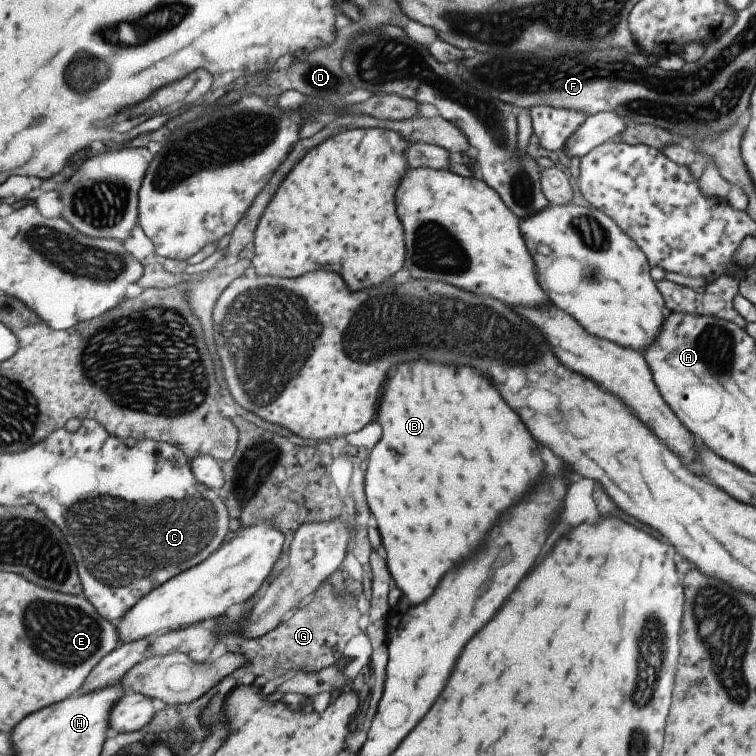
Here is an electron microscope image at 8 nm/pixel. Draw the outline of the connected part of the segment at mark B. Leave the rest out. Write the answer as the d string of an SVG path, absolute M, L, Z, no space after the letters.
M425 360L397 364L397 370L393 370L391 378L387 380L383 400L381 400L379 412L377 412L377 422L379 422L383 434L367 456L369 460L367 460L367 474L364 474L363 485L365 500L367 500L371 514L377 520L377 530L379 530L381 544L385 550L386 567L390 578L395 580L397 588L411 604L419 604L431 594L431 590L437 584L439 574L443 570L451 568L451 562L457 560L459 554L463 554L463 558L465 558L475 548L479 548L481 536L485 536L485 532L495 524L499 514L505 508L509 508L515 500L519 500L523 496L523 492L527 492L527 488L541 476L543 462L539 458L537 444L533 442L533 438L529 436L529 432L525 430L525 426L517 418L517 414L513 410L509 410L509 406L503 402L503 398L497 394L497 390L493 390L493 386L489 384L489 380L485 376L481 376L477 370L467 368L467 366L443 366L443 364L425 362Z

